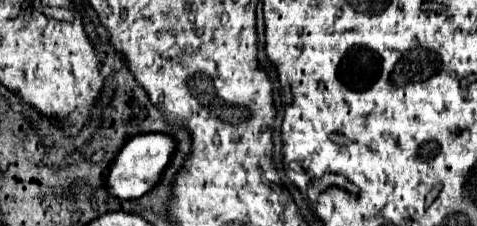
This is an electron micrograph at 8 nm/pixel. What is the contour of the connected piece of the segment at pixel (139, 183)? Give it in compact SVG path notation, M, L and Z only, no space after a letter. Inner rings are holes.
M138 134L134 138L130 138L122 146L120 154L116 156L114 164L108 170L108 182L106 182L108 192L122 200L142 198L156 184L160 184L162 174L168 168L168 164L172 162L174 152L176 152L176 138L172 138L168 134Z

